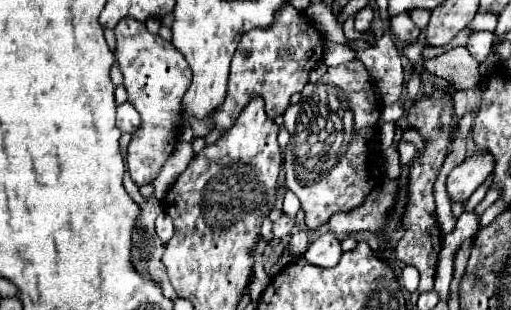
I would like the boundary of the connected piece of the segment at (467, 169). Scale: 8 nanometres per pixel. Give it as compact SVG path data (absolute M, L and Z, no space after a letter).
M477 152L465 158L459 166L451 170L447 178L447 194L457 202L467 202L469 196L493 172L493 166L495 166L495 160L489 152Z

